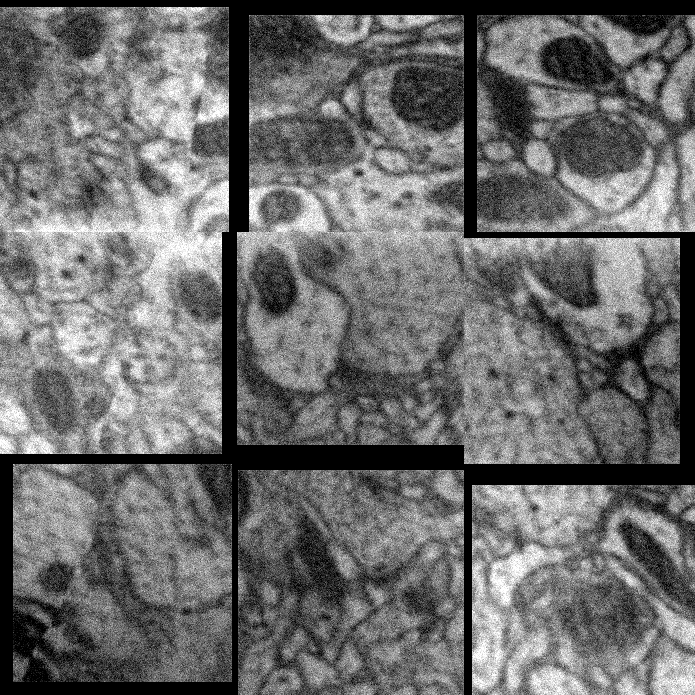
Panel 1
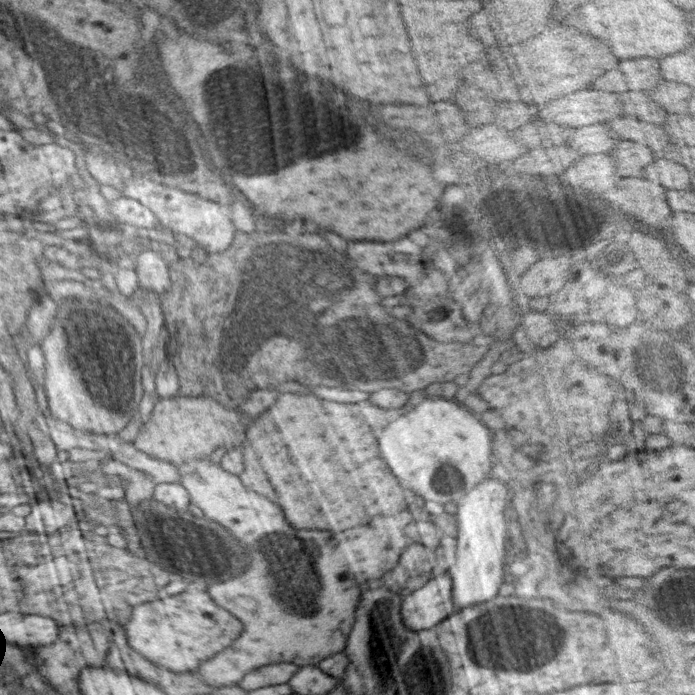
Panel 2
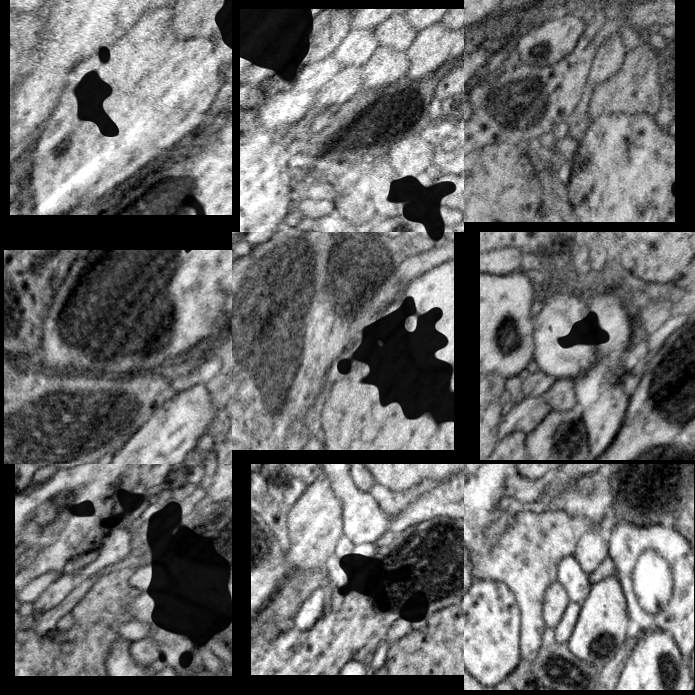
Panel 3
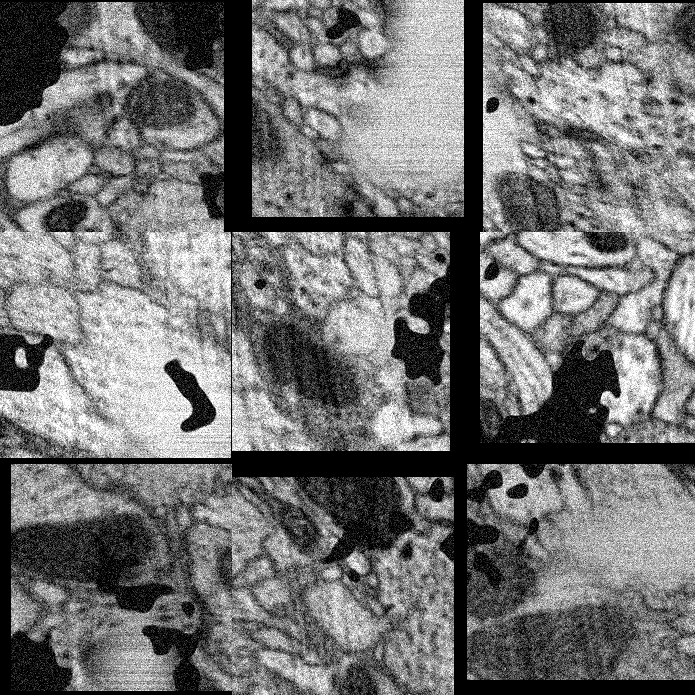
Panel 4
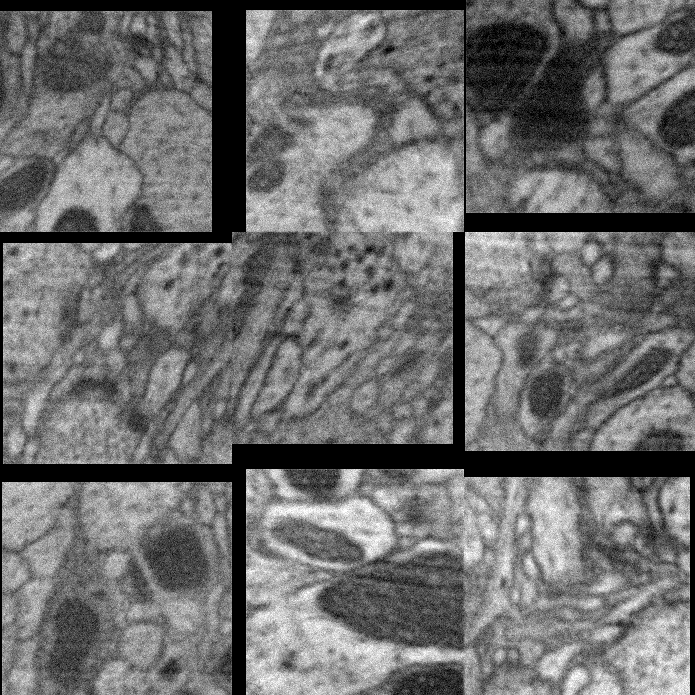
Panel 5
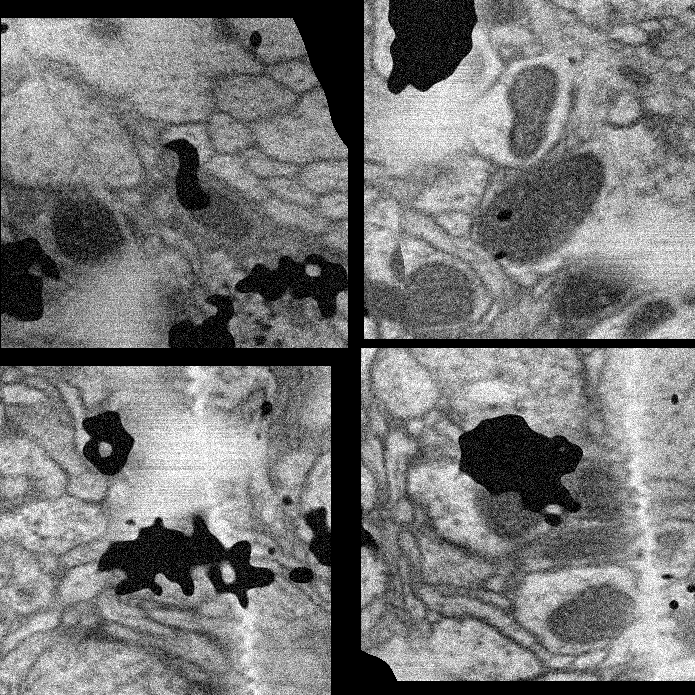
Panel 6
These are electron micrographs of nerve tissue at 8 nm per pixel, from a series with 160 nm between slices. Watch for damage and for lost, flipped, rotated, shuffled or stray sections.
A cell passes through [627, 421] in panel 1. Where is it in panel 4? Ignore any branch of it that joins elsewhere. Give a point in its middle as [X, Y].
[334, 610]

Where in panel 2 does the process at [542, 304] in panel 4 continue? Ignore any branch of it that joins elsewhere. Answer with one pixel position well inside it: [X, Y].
[307, 680]

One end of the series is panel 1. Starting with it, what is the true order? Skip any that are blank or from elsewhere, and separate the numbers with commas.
1, 6, 5, 4, 3, 2

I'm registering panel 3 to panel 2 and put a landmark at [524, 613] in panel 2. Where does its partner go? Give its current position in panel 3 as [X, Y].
[677, 352]

